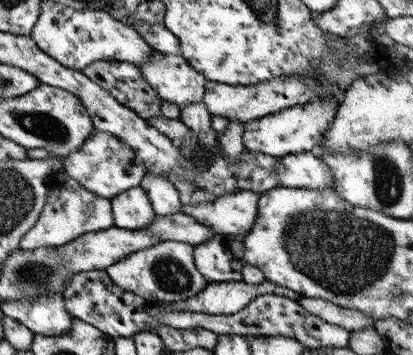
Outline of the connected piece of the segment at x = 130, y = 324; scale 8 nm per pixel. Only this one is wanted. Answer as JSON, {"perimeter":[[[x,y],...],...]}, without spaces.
{"perimeter":[[[104,269],[74,273],[60,293],[66,312],[74,319],[82,319],[111,337],[131,337],[142,325],[155,322],[153,313],[142,310],[142,298],[116,286]]]}

